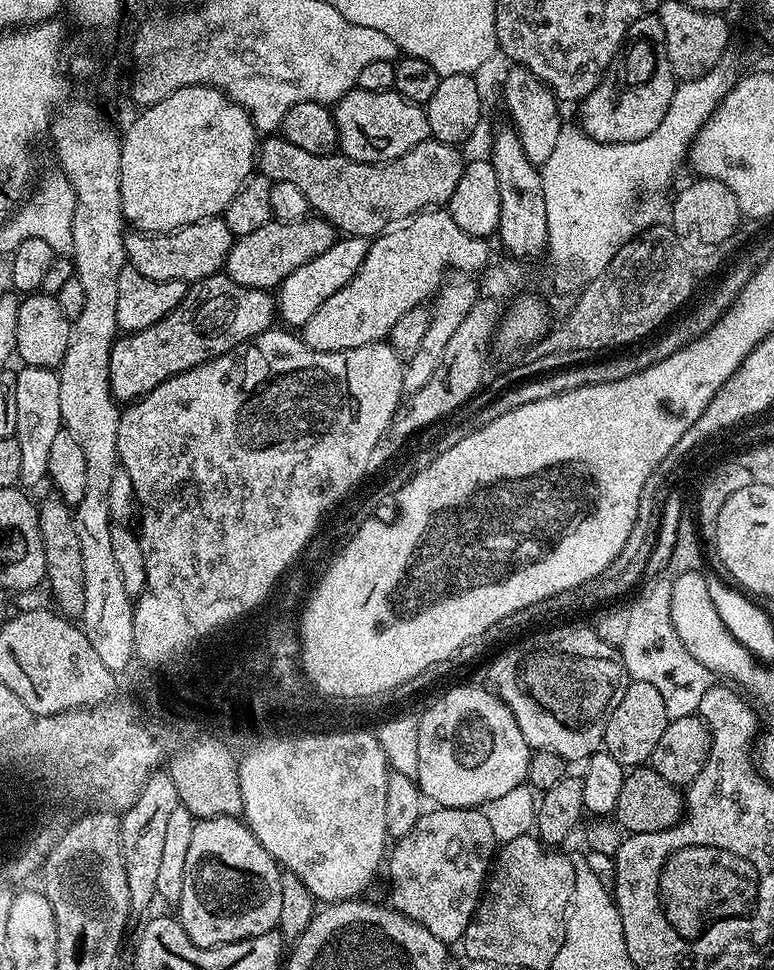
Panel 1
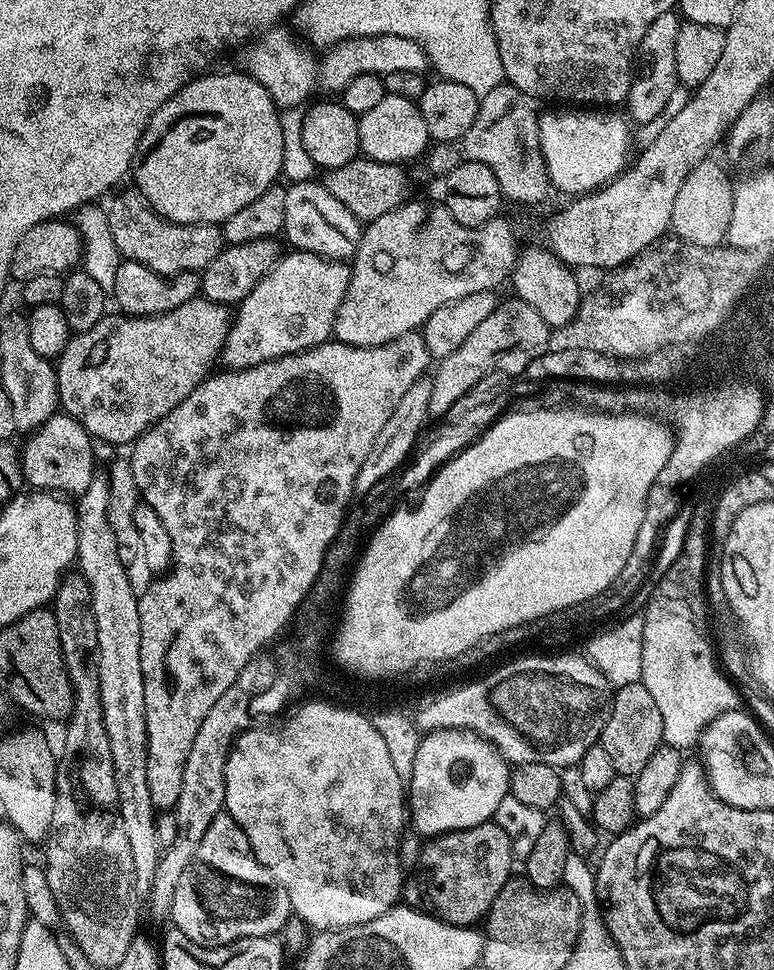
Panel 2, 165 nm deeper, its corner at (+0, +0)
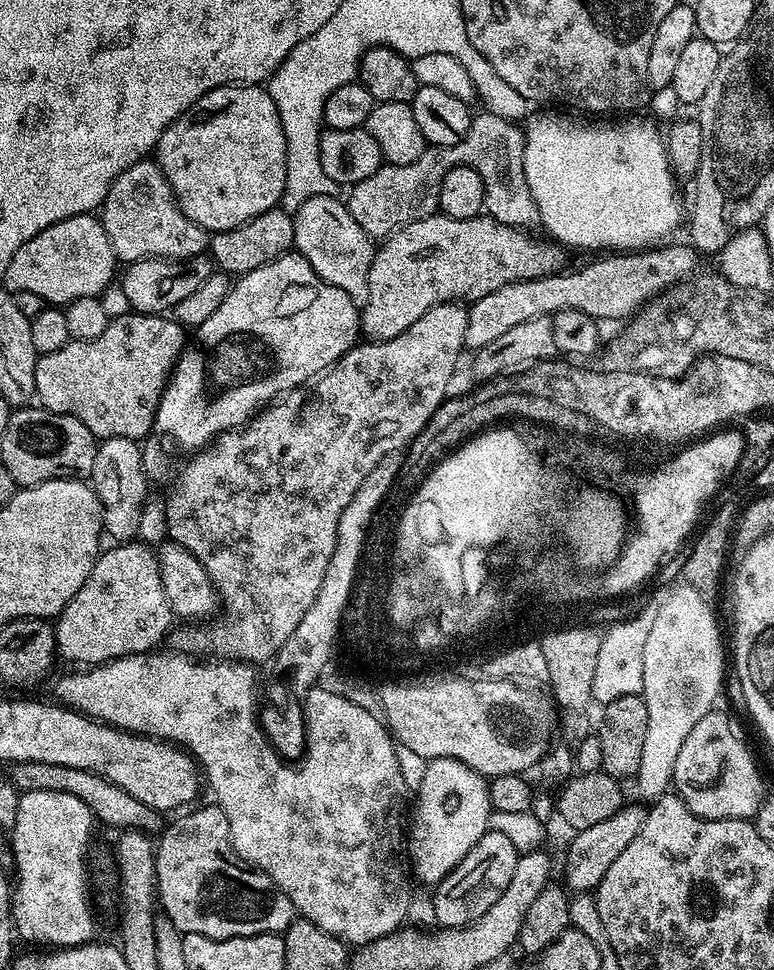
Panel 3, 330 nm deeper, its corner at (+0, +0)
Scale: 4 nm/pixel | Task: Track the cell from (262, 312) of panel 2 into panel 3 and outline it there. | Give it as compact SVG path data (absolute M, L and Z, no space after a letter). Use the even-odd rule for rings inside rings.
M293 250L279 256L276 260L271 260L266 266L258 266L258 270L243 273L233 283L232 288L222 302L222 306L218 306L218 310L214 310L214 314L210 314L210 318L206 318L206 322L199 324L197 332L200 333L197 334L196 341L193 344L191 341L181 352L180 359L176 361L176 367L173 368L171 376L168 378L164 393L160 395L160 405L152 423L152 431L148 433L142 444L144 474L152 482L162 479L167 474L168 467L172 464L172 455L176 451L184 452L183 454L195 453L209 442L215 440L220 433L235 430L247 424L261 408L265 407L269 402L275 401L281 394L287 394L293 388L307 385L321 372L327 372L337 360L342 359L351 348L356 347L362 329L360 327L360 312L358 311L357 301L352 300L350 294L346 294L346 290L338 290L338 286L330 286L330 282L318 278L314 266L310 266L310 262L306 262L306 258L302 258L299 252Z

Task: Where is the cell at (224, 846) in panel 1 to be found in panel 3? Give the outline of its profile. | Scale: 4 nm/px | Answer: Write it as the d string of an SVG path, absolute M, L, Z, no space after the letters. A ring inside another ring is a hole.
M215 803L208 804L197 812L192 811L177 815L177 820L169 828L167 825L158 836L156 890L159 907L164 907L163 915L171 920L177 932L202 934L211 940L229 940L239 936L257 936L271 932L285 933L294 919L290 898L282 894L282 890L265 872L251 867L248 861L236 853L230 838L226 814Z

